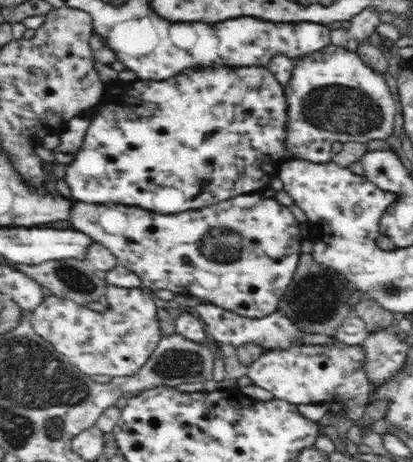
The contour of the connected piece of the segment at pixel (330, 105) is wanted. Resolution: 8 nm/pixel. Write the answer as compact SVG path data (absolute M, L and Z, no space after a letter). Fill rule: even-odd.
M330 43L314 54L294 58L296 64L288 86L283 88L286 95L288 126L283 147L289 152L289 159L306 160L308 162L332 161L332 144L334 142L370 142L370 140L385 140L394 131L396 120L396 102L392 98L383 73L370 69L360 59L357 53L347 48Z

